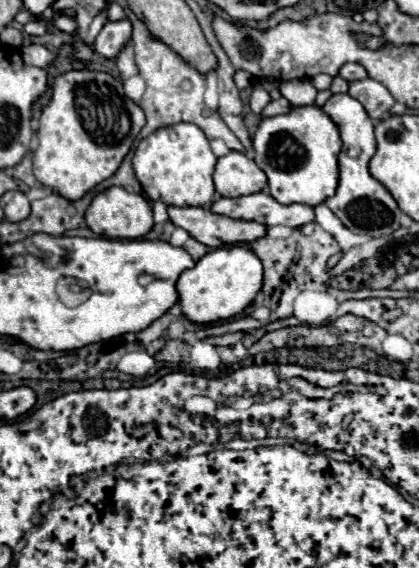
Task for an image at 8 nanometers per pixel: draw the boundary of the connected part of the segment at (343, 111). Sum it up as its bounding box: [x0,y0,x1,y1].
[322,93,402,237]

